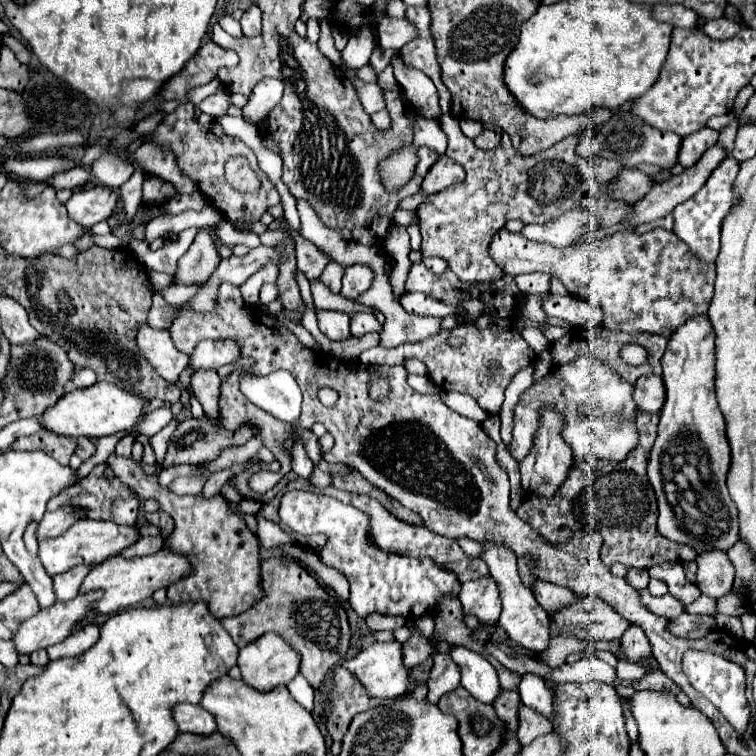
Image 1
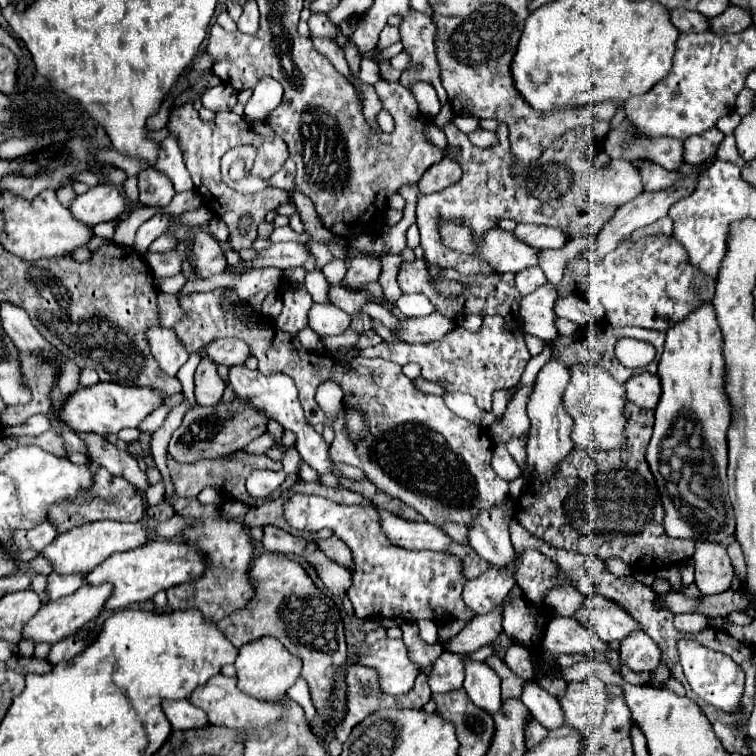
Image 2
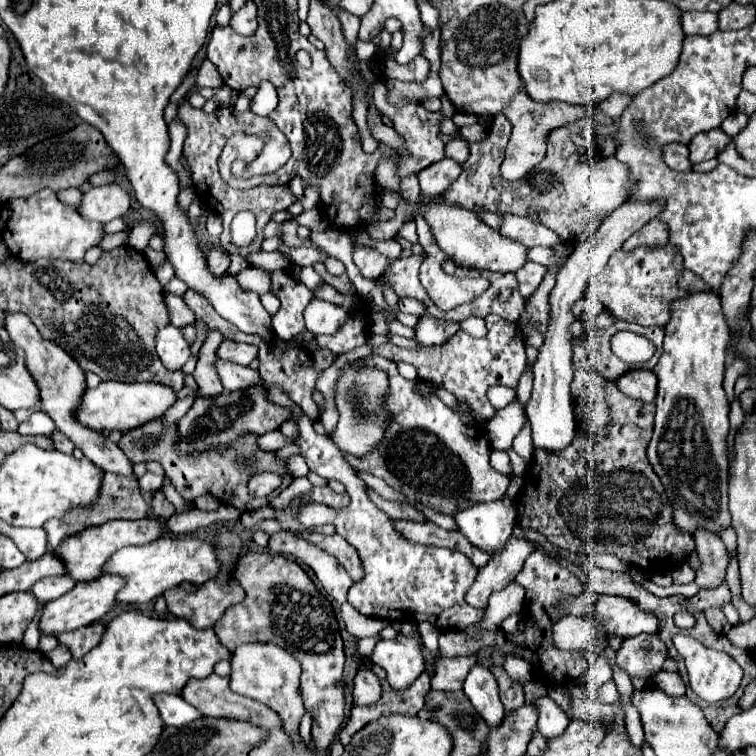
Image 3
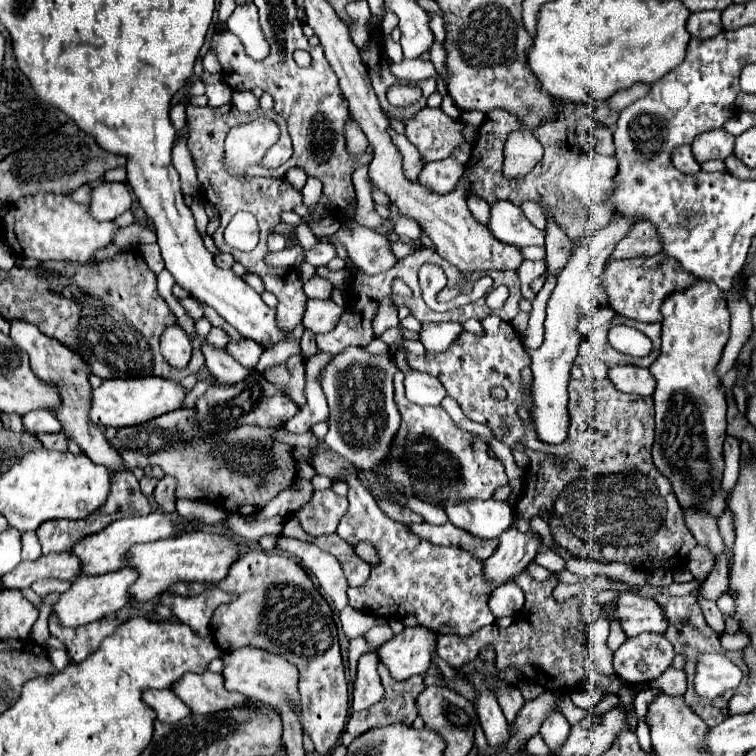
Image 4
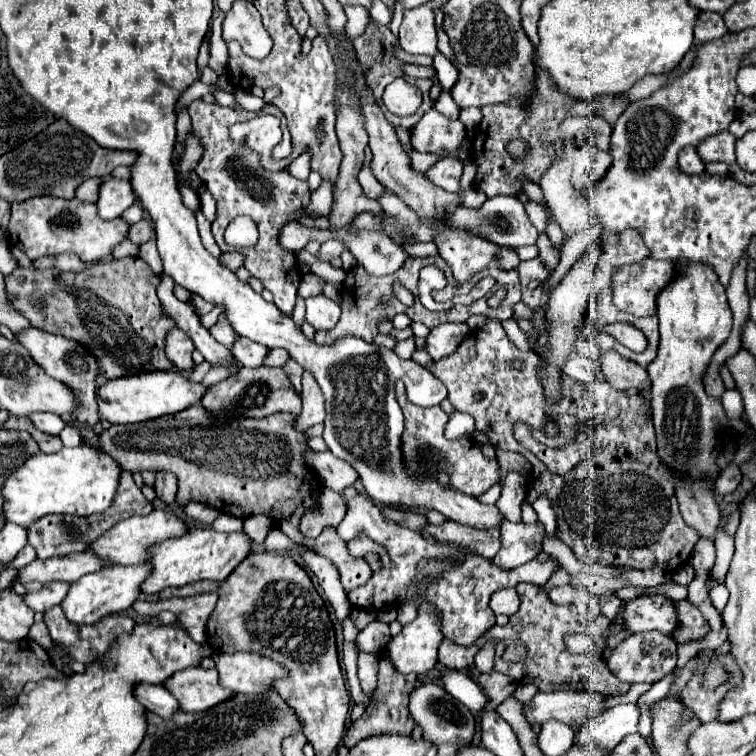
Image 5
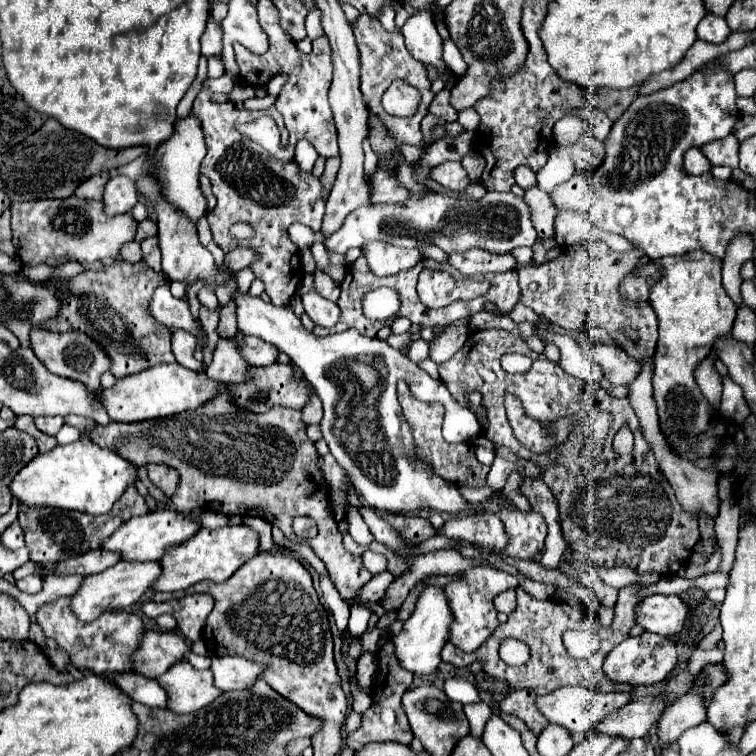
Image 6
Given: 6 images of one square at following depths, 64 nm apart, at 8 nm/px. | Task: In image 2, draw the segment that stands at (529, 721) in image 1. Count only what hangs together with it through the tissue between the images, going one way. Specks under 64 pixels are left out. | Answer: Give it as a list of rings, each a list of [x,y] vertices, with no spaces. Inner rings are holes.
[[[532,718],[532,720],[528,722],[528,732],[526,732],[526,748],[534,748],[534,746],[538,746],[544,738],[546,738],[544,728],[540,728],[540,724]]]

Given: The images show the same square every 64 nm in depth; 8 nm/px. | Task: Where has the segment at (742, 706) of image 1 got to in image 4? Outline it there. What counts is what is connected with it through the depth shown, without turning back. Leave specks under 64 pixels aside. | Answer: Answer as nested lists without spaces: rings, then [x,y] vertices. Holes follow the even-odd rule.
[[[700,654],[694,688],[702,698],[716,698],[726,690],[738,688],[742,680],[742,670],[734,666],[726,656],[720,654]]]

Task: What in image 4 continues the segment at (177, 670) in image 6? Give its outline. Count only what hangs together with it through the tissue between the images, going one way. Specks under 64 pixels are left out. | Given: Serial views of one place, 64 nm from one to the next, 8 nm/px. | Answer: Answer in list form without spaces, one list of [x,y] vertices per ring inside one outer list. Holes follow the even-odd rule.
[[[208,670],[202,674],[186,672],[176,684],[172,684],[170,690],[196,714],[218,712],[236,704],[244,704],[246,698],[238,692],[228,692],[222,680],[222,674]]]

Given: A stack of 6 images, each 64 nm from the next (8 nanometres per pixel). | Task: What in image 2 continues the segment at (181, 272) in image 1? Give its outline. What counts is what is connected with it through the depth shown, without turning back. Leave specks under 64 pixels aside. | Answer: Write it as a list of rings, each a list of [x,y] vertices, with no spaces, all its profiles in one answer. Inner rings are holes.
[[[200,232],[192,246],[192,264],[196,264],[198,278],[210,278],[226,270],[224,250],[208,232]]]

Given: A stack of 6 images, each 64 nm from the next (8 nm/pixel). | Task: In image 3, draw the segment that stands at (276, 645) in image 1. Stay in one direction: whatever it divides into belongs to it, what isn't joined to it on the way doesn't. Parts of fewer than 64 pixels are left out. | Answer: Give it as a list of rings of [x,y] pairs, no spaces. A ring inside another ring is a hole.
[[[244,644],[234,650],[230,664],[230,690],[242,696],[250,696],[272,708],[282,718],[284,730],[288,734],[294,734],[300,728],[300,720],[306,712],[298,694],[300,662],[292,660],[292,656],[284,652],[284,648],[276,648],[274,644]]]

